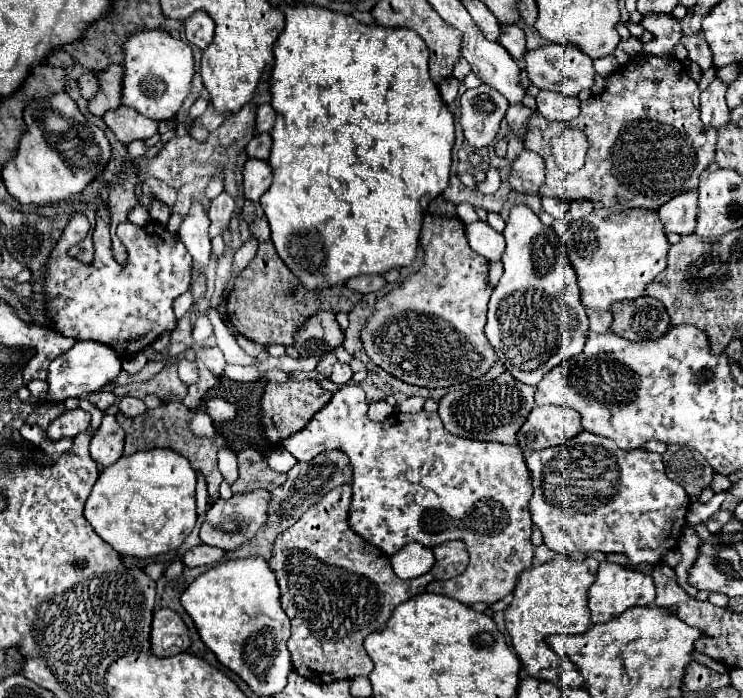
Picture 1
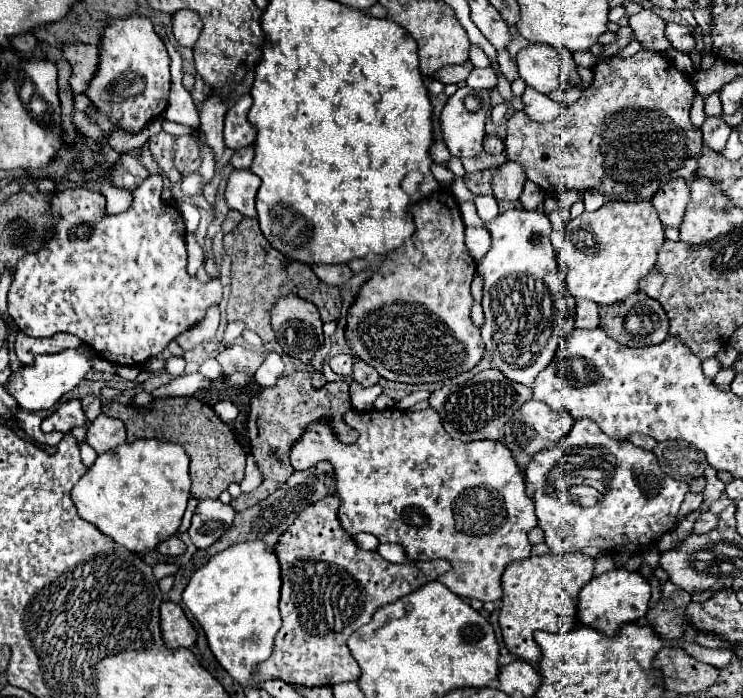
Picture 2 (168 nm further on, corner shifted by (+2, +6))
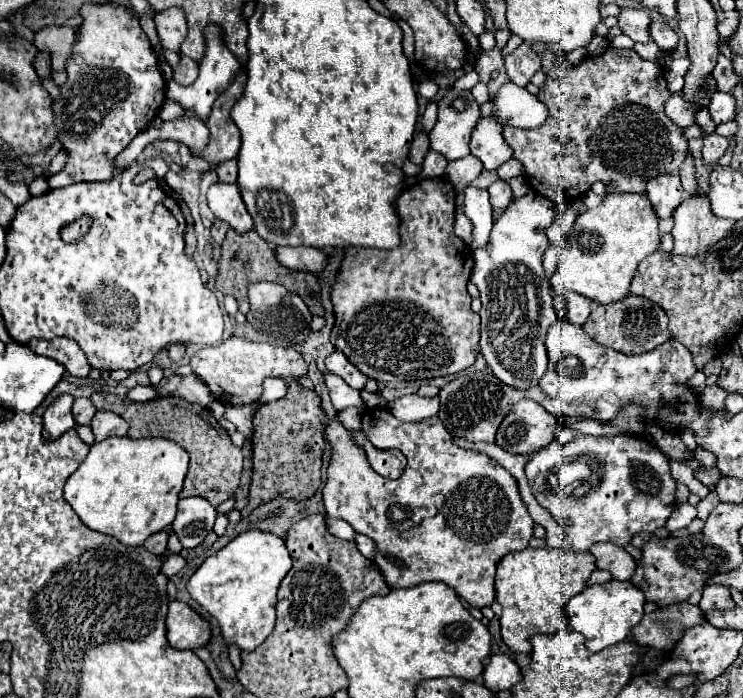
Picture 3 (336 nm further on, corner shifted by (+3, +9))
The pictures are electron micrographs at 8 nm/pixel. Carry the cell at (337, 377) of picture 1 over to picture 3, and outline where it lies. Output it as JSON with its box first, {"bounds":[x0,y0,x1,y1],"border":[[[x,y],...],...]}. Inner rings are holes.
{"bounds":[326,350,368,390],"border":[[[340,350],[332,352],[326,358],[326,370],[332,372],[332,374],[336,374],[336,376],[340,376],[346,384],[350,384],[356,390],[362,390],[364,384],[366,384],[366,380],[368,380]]]}

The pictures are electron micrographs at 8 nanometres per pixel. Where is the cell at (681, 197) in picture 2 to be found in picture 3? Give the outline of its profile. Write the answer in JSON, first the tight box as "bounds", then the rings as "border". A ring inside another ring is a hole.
{"bounds":[646,176,682,218],"border":[[[656,176],[648,182],[646,196],[650,196],[650,202],[654,206],[654,212],[658,218],[670,218],[672,212],[682,202],[682,184],[680,176]]]}

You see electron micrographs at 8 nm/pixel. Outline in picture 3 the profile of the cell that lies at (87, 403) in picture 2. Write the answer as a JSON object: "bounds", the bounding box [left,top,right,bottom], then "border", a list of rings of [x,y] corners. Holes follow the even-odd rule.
{"bounds":[72,398,96,424],"border":[[[76,398],[72,414],[76,418],[76,424],[90,424],[90,420],[96,414],[96,406],[92,404],[90,398]]]}

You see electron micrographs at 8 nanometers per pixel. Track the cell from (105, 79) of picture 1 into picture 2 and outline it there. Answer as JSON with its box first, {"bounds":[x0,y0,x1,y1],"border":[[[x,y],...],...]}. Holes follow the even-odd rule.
{"bounds":[61,43,97,93],"border":[[[67,43],[61,47],[61,51],[73,69],[69,77],[73,93],[83,93],[97,69],[97,47],[85,43]]]}

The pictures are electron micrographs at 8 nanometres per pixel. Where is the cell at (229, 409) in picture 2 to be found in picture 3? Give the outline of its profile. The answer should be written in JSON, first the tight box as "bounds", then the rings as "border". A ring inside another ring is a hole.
{"bounds":[224,404,254,438],"border":[[[254,404],[226,406],[224,418],[230,420],[246,438],[250,438],[250,434],[252,434],[252,412],[254,412]]]}

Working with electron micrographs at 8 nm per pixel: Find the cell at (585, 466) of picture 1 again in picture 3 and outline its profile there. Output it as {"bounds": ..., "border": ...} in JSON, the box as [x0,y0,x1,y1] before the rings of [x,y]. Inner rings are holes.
{"bounds":[526,434,676,550],"border":[[[580,434],[568,444],[552,442],[532,456],[526,476],[538,504],[564,528],[568,550],[588,550],[596,542],[626,546],[634,534],[662,528],[676,502],[676,480],[670,476],[666,456],[648,440],[628,434],[612,438]],[[566,462],[576,464],[572,482],[562,472]]]}

